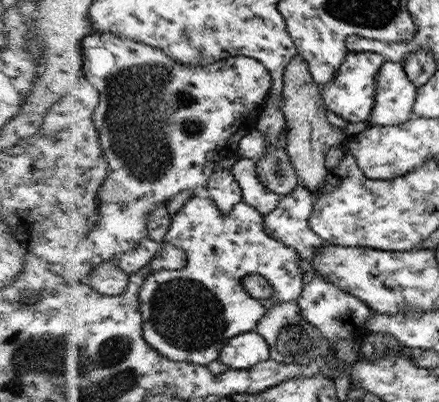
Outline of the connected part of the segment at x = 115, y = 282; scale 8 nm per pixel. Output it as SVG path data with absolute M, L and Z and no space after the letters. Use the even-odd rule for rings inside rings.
M112 260L100 265L96 271L92 271L87 282L99 293L108 296L122 296L128 291L131 275L128 275L123 268L118 267Z

